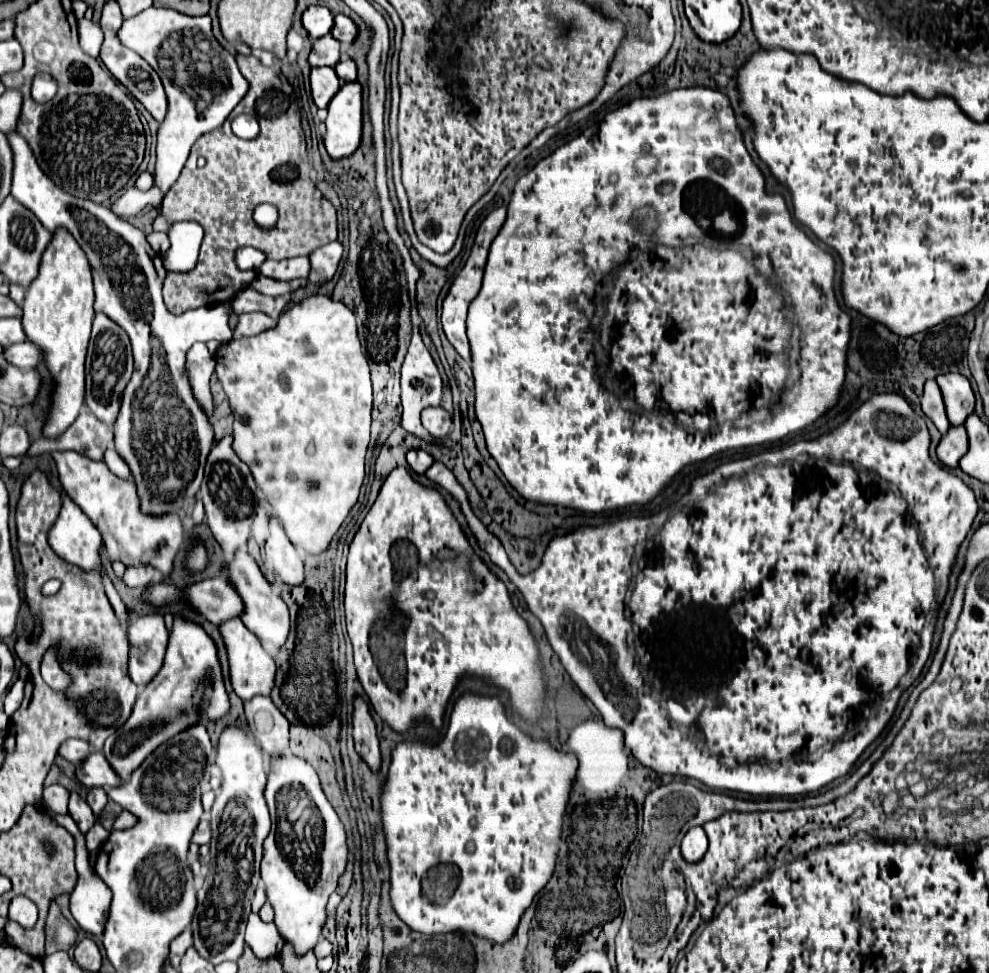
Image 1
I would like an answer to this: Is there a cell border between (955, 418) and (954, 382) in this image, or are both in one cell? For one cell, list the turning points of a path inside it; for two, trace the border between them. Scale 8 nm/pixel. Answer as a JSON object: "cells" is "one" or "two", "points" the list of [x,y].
{"cells":"one","points":[[953,400]]}

